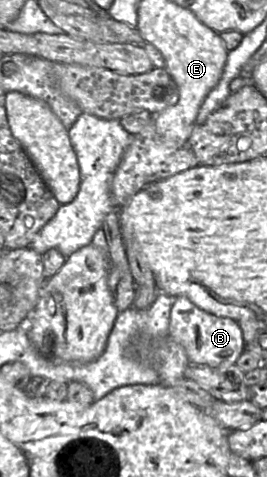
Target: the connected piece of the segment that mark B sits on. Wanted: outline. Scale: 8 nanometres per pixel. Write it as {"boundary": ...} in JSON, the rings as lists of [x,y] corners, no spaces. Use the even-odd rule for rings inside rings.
{"boundary":[[[185,296],[174,297],[169,337],[184,348],[190,363],[195,365],[230,366],[236,364],[245,349],[243,333],[237,321],[206,312]]]}

